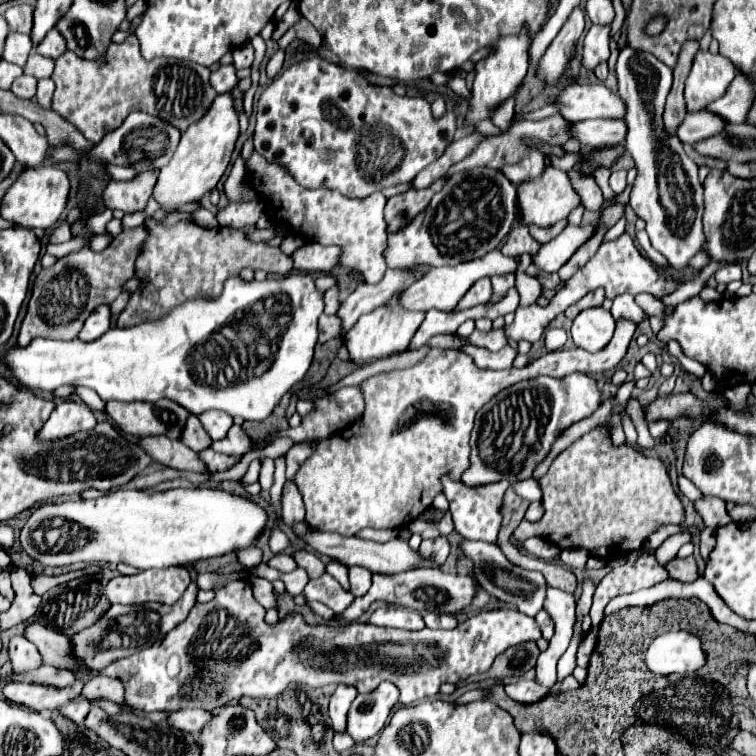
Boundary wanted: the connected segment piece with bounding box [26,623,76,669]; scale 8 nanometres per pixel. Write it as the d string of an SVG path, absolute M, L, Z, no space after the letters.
M38 623L28 625L26 637L38 647L46 665L74 669L76 661L72 661L72 653L68 653L68 635L50 627L42 627Z

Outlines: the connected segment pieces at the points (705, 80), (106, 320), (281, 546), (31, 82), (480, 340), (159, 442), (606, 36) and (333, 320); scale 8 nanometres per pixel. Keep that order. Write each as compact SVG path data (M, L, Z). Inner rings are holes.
M698 51L694 57L692 71L686 79L686 111L704 111L704 105L724 97L728 85L736 77L736 67L722 55L712 55L708 51Z
M100 305L98 309L92 311L92 315L86 319L84 323L84 329L80 331L80 339L82 341L94 341L96 337L104 335L112 325L110 325L110 305Z
M277 526L272 529L269 546L274 554L285 550L289 546L289 539Z
M22 75L12 83L10 91L20 99L34 99L34 95L36 95L36 79L30 77L30 75Z
M503 328L490 331L490 333L474 331L474 335L470 335L468 341L470 341L472 345L488 347L490 351L498 351L498 349L502 349L504 345L508 345L508 339L506 339L506 336L504 335Z
M142 437L138 445L160 465L184 469L184 471L206 471L198 455L188 449L182 441L170 437Z
M592 25L590 33L584 39L584 51L582 51L582 65L594 69L598 63L608 61L610 57L610 27L604 29L604 25Z
M322 315L318 327L320 327L318 343L326 343L326 341L330 341L334 337L342 337L344 335L342 321L338 319L338 315Z

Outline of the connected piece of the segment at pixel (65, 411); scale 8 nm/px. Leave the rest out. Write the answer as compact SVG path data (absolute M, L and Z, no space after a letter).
M60 401L44 427L38 433L38 441L54 441L60 437L68 437L78 431L90 431L96 427L96 417L90 409L74 403Z

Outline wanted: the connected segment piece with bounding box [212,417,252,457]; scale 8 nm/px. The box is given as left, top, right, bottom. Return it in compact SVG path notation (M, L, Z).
M235 417L233 421L234 425L230 427L230 431L228 431L228 435L226 435L224 439L212 441L212 449L214 449L214 451L220 451L220 453L226 453L226 455L236 455L236 457L240 457L240 455L244 455L244 453L250 451L252 443L250 443L248 435L246 435L246 433L242 431L242 427L240 427L244 420L240 417Z

